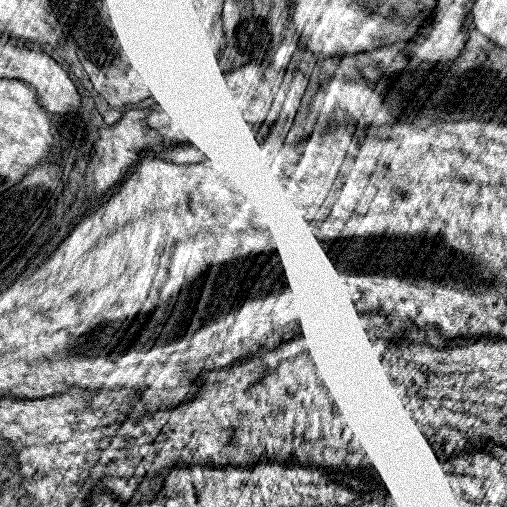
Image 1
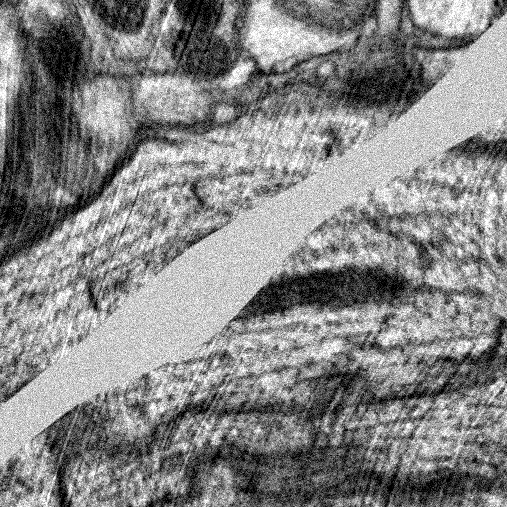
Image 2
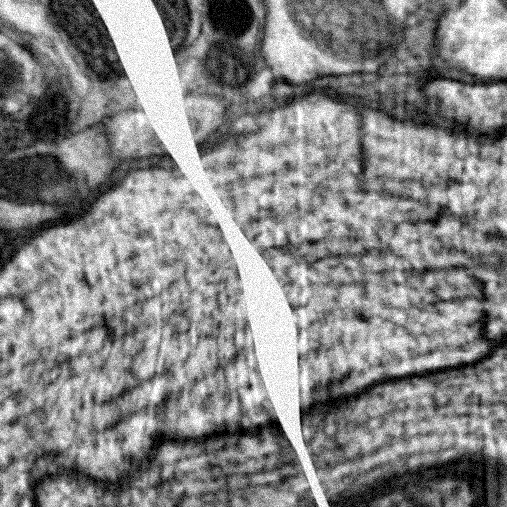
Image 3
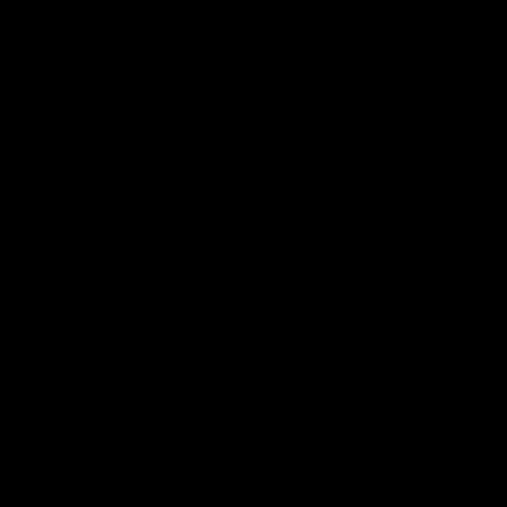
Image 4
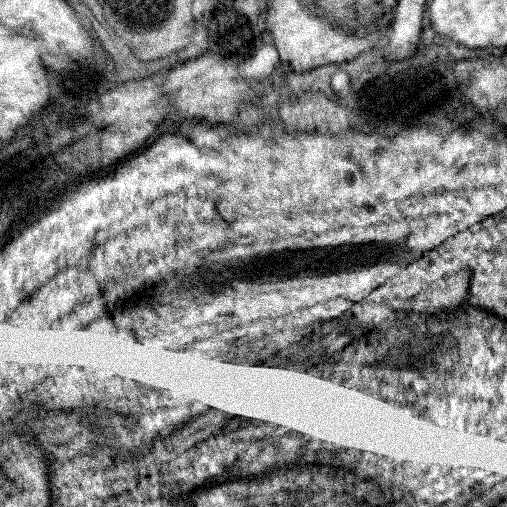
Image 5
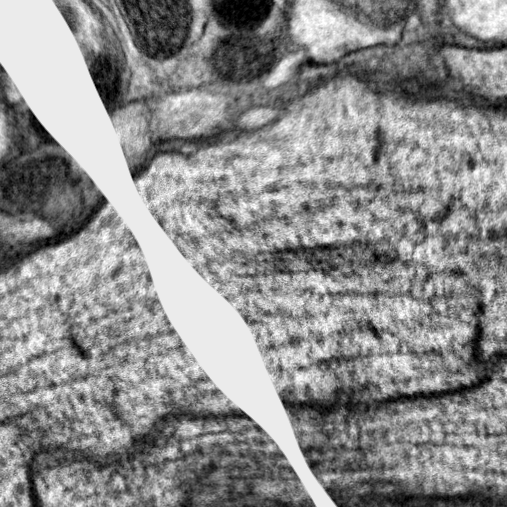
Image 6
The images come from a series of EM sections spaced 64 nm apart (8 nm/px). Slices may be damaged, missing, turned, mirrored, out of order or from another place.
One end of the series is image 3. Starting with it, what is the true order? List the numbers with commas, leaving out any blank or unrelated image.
3, 6, 2, 5, 1

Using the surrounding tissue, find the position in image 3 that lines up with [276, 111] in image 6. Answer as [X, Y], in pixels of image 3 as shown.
[263, 120]

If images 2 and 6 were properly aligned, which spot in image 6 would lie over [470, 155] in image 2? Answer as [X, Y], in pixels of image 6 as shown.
[485, 114]

